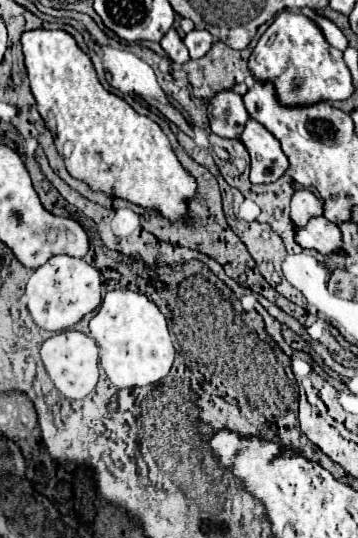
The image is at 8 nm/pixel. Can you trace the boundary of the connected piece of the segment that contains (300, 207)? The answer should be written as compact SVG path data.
M298 190L292 196L290 218L296 226L306 226L306 222L314 216L322 216L322 202L310 190Z

